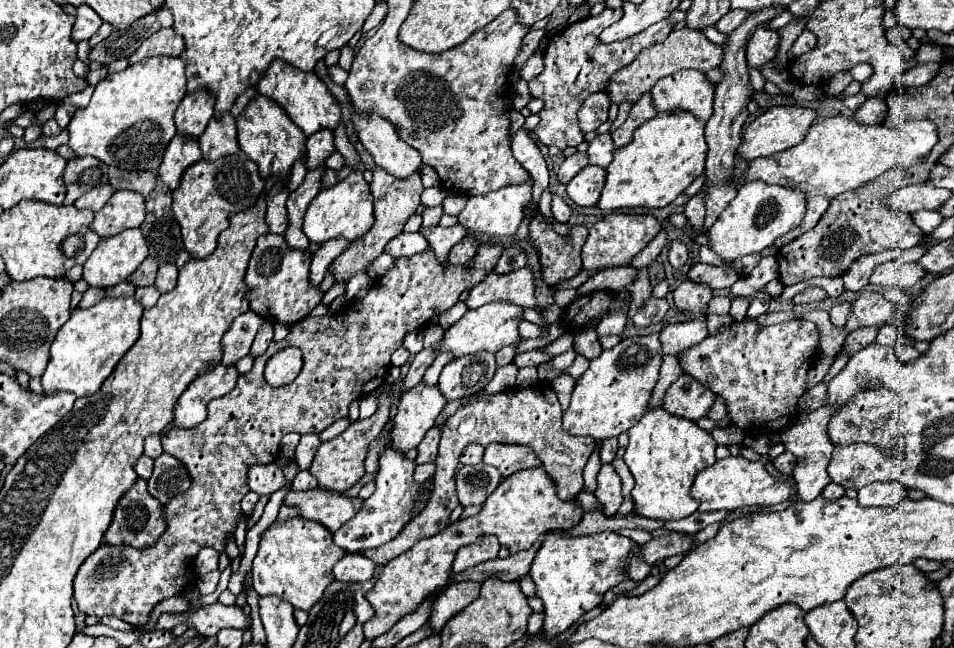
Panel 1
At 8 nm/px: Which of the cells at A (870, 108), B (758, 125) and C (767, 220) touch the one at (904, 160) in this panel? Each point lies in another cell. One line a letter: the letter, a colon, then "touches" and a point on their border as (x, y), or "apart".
A: touches (865, 124)
B: touches (787, 147)
C: touches (779, 185)

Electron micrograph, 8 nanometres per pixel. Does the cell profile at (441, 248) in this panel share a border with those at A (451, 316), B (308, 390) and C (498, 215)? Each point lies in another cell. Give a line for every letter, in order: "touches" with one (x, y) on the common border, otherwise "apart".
A: apart
B: touches (436, 258)
C: touches (462, 227)

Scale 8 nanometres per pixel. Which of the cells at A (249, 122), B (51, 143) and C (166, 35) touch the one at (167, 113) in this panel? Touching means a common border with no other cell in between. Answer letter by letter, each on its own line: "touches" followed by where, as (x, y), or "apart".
A: apart
B: touches (68, 136)
C: touches (154, 56)

